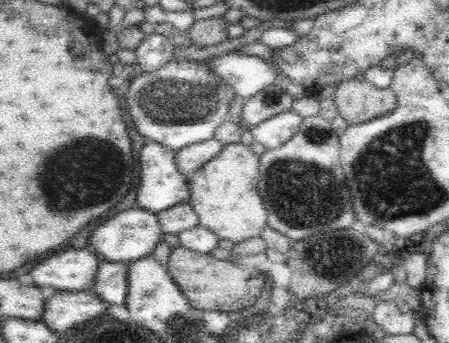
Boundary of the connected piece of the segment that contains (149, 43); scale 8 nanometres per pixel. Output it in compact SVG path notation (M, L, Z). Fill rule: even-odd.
M146 34L145 38L134 49L136 52L134 62L139 63L145 73L153 72L173 61L174 48L173 43L163 34Z

